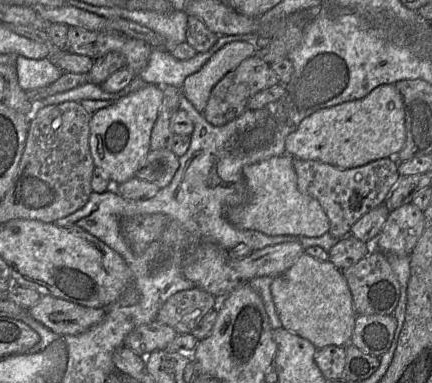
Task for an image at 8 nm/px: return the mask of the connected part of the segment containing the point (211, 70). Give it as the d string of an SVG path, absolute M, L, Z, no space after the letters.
M246 41L226 44L215 52L201 69L184 80L181 88L182 95L198 112L204 113L214 86L256 51L256 45Z

